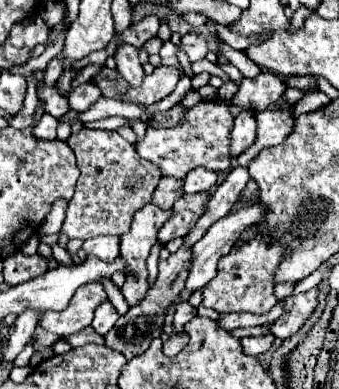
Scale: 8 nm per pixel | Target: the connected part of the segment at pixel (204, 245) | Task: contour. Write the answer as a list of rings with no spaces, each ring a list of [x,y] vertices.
[[[253,204],[247,208],[239,208],[237,212],[231,212],[193,246],[195,260],[191,268],[191,276],[187,278],[187,290],[203,288],[207,282],[213,280],[217,274],[217,262],[221,256],[227,256],[241,236],[241,232],[253,224],[263,222],[267,216],[267,208],[263,204]]]

